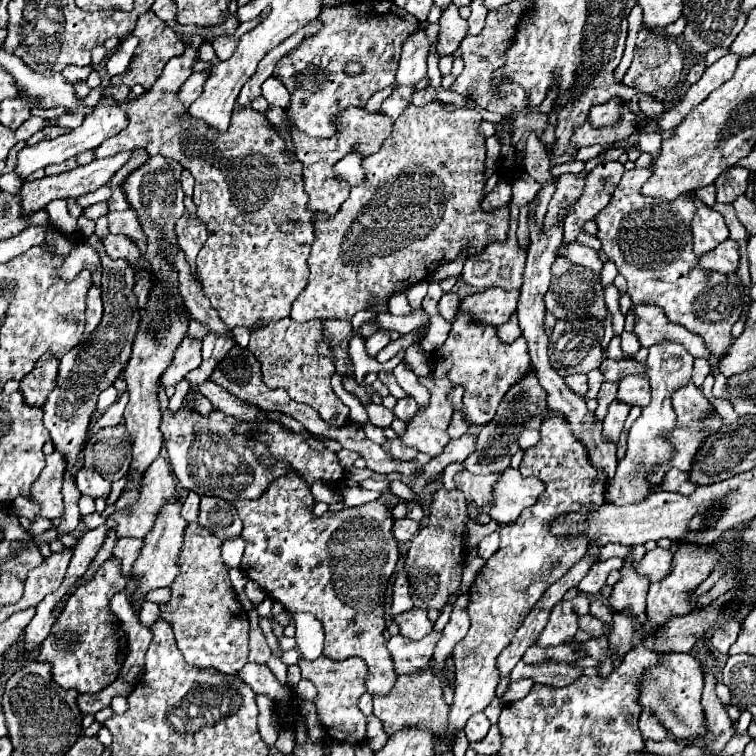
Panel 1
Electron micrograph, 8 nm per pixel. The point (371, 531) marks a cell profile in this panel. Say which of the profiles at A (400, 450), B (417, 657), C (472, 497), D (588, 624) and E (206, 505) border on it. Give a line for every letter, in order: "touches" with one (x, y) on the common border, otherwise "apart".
A: apart
B: touches (391, 659)
C: apart
D: apart
E: touches (238, 516)

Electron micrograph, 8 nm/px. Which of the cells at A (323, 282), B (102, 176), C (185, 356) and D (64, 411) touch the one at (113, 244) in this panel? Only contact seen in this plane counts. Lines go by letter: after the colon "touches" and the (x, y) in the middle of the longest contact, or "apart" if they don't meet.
A: apart
B: apart
C: apart
D: touches (111, 257)

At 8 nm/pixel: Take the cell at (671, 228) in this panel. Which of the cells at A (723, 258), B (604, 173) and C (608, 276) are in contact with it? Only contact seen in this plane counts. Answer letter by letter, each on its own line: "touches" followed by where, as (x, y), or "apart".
A: touches (712, 270)
B: touches (612, 194)
C: touches (616, 266)

